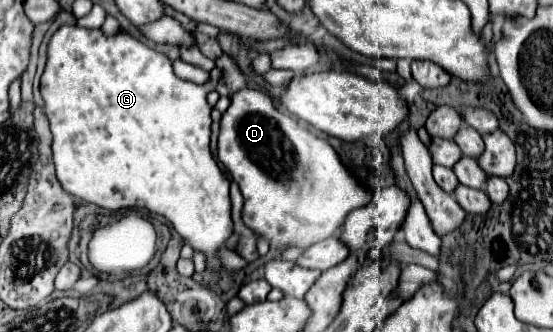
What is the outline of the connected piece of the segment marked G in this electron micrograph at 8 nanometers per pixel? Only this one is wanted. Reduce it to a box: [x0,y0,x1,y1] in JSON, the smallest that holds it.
[40,25,234,271]

